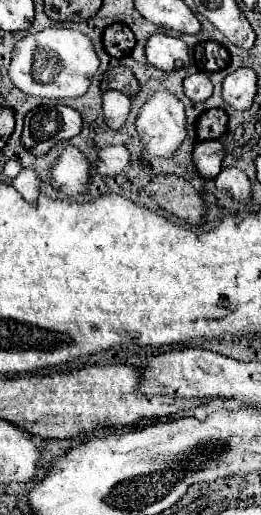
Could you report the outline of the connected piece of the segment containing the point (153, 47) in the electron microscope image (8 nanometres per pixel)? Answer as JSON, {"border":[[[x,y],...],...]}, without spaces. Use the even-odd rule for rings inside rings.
{"border":[[[166,34],[150,36],[146,44],[146,58],[152,66],[166,72],[190,66],[188,46],[182,40],[166,36]]]}

